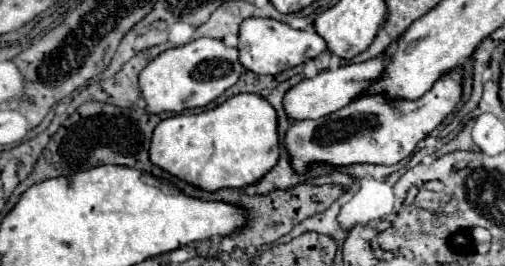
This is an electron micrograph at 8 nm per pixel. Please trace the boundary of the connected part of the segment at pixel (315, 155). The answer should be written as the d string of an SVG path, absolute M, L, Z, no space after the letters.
M449 70L441 74L441 78L433 84L429 92L425 92L417 100L405 100L405 98L387 98L385 94L365 94L351 102L349 106L317 120L301 120L293 122L293 126L287 132L287 150L291 154L291 166L297 172L305 172L311 162L327 162L333 166L349 166L349 164L397 164L403 158L407 158L419 140L423 140L427 134L431 134L459 104L463 96L463 72L461 70Z

